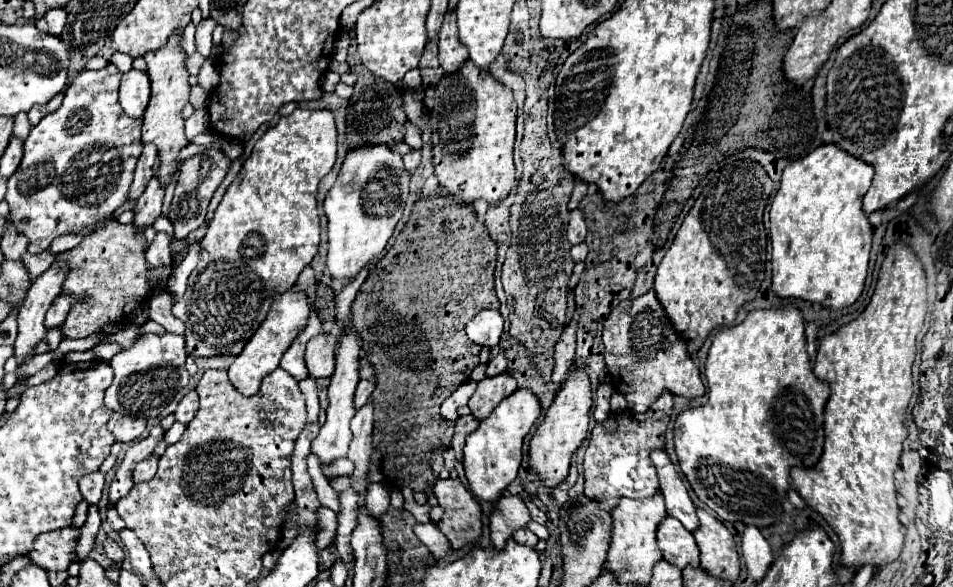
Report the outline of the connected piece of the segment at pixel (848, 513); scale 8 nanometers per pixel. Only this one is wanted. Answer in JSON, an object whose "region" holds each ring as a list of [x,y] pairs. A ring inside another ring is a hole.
{"region":[[[895,244],[879,270],[875,294],[865,312],[843,326],[837,334],[825,336],[817,350],[815,376],[829,382],[831,396],[825,408],[825,450],[821,460],[809,468],[793,468],[791,480],[799,496],[809,508],[819,512],[841,542],[841,564],[853,570],[873,566],[875,570],[895,562],[903,550],[903,526],[899,522],[899,506],[895,502],[895,470],[903,454],[903,440],[907,438],[905,414],[913,394],[911,366],[915,360],[915,338],[927,314],[927,280],[919,258],[905,244]]]}

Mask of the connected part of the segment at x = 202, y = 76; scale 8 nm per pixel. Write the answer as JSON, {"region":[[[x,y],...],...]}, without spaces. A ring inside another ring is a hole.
{"region":[[[207,58],[201,66],[201,72],[199,72],[199,84],[205,88],[205,90],[215,90],[215,86],[219,86],[219,68],[217,64]]]}

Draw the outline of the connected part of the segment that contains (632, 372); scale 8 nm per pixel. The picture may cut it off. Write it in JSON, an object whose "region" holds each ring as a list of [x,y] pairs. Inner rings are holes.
{"region":[[[647,292],[647,294],[639,296],[635,302],[625,300],[613,310],[611,316],[603,324],[603,344],[605,344],[605,362],[607,362],[607,372],[609,372],[611,384],[617,392],[621,392],[627,398],[629,408],[633,412],[651,410],[651,404],[655,402],[655,398],[659,398],[659,394],[663,394],[663,390],[671,392],[673,396],[683,396],[683,398],[701,398],[705,394],[705,386],[701,382],[699,368],[687,352],[687,342],[683,338],[679,338],[679,334],[673,330],[669,318],[665,316],[663,308],[659,306],[655,292]]]}

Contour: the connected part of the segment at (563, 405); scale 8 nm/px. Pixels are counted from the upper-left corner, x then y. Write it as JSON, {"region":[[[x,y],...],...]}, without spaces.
{"region":[[[573,370],[569,378],[563,382],[561,390],[557,392],[551,408],[545,414],[543,424],[537,426],[537,432],[533,434],[529,444],[529,466],[539,476],[543,486],[555,488],[569,476],[573,454],[587,438],[591,406],[593,406],[593,400],[591,400],[591,384],[587,374],[583,370]]]}

